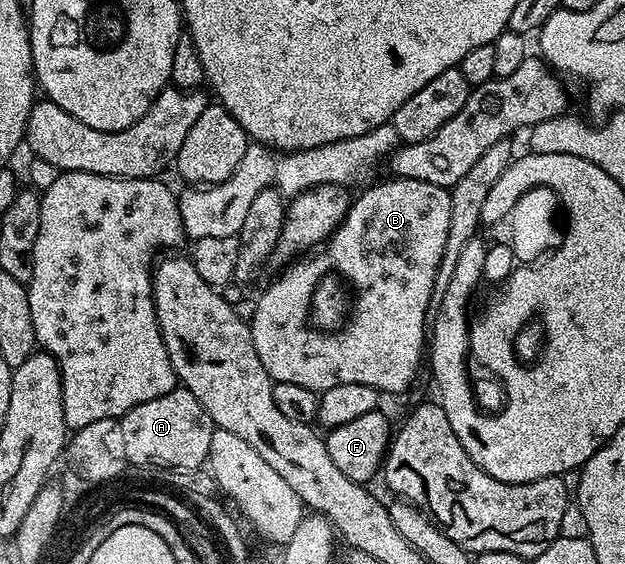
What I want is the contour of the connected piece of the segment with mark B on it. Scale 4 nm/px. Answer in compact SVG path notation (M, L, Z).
M388 178L382 184L377 184L366 187L361 197L354 199L349 205L349 213L345 215L345 221L333 231L333 235L325 241L320 250L314 251L312 254L306 255L304 258L298 259L285 273L282 274L281 280L277 280L261 297L257 300L257 309L253 312L253 320L251 316L251 327L253 329L253 345L255 346L255 354L259 354L259 362L263 362L263 370L267 370L267 374L274 382L295 382L295 386L307 386L307 390L318 394L325 392L331 386L339 386L347 382L359 382L363 386L371 386L377 389L378 393L385 392L405 392L413 384L413 379L417 376L417 371L420 370L421 364L423 368L423 353L427 348L427 308L431 302L431 290L435 286L435 274L439 262L443 258L443 246L447 246L447 226L451 226L451 198L449 197L450 189L440 188L439 186L431 186L427 182L419 182L418 180L402 180L400 178Z

